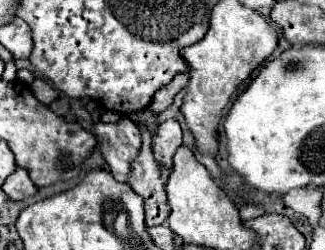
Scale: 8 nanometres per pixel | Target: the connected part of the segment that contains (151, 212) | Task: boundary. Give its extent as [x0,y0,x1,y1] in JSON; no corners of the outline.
[129,122,171,226]

